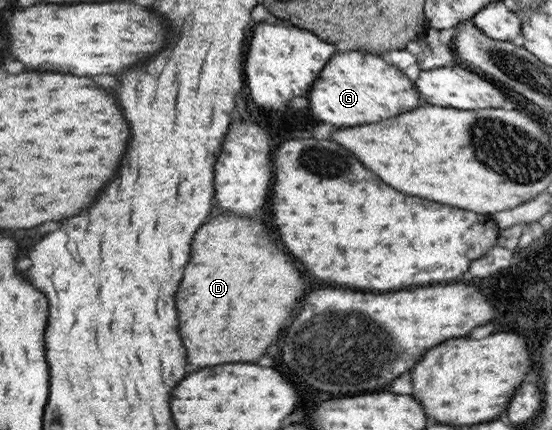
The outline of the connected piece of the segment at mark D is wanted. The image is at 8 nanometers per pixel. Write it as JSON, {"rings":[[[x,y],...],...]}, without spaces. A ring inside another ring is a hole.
{"rings":[[[218,215],[196,231],[192,243],[192,257],[184,271],[184,279],[176,293],[180,337],[188,349],[188,363],[198,367],[210,367],[220,363],[252,361],[256,363],[266,349],[280,337],[296,311],[302,295],[306,293],[306,281],[294,267],[292,259],[278,245],[270,227],[250,217]]]}

